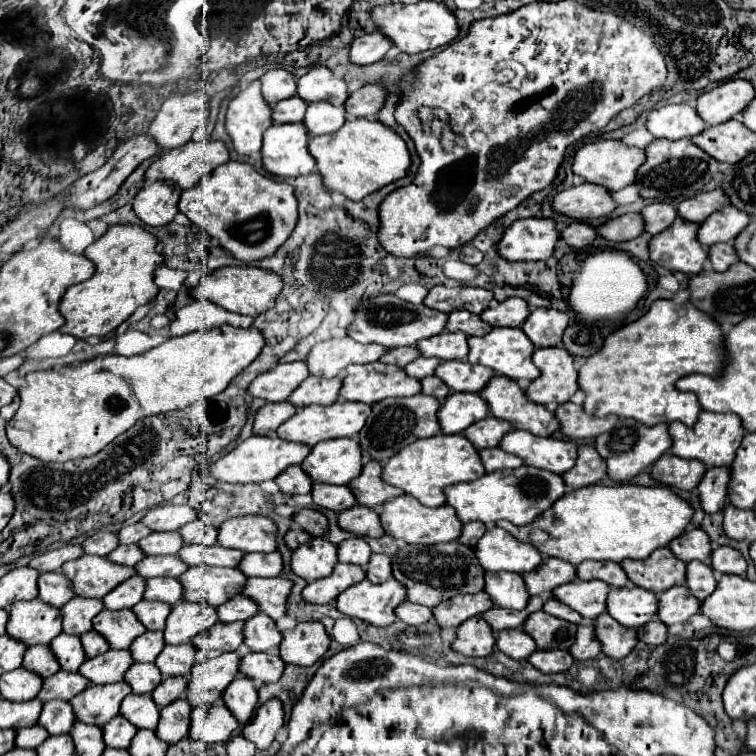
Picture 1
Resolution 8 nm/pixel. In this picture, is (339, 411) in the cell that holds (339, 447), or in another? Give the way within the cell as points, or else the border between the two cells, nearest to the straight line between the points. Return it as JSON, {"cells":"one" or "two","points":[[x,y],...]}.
{"cells":"two","points":[[311,449],[314,446],[316,446],[318,442],[323,442],[324,440],[331,440],[334,438],[343,437],[356,438]]}

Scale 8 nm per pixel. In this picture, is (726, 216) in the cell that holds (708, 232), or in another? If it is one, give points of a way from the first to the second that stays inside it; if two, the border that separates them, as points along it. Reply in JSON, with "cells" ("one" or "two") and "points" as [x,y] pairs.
{"cells":"one","points":[[713,219]]}

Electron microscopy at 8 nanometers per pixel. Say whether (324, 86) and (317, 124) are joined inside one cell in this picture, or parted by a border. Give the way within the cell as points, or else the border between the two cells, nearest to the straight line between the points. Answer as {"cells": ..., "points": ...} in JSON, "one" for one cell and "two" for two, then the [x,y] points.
{"cells":"two","points":[[308,104],[323,100],[335,103],[336,106],[344,105]]}

